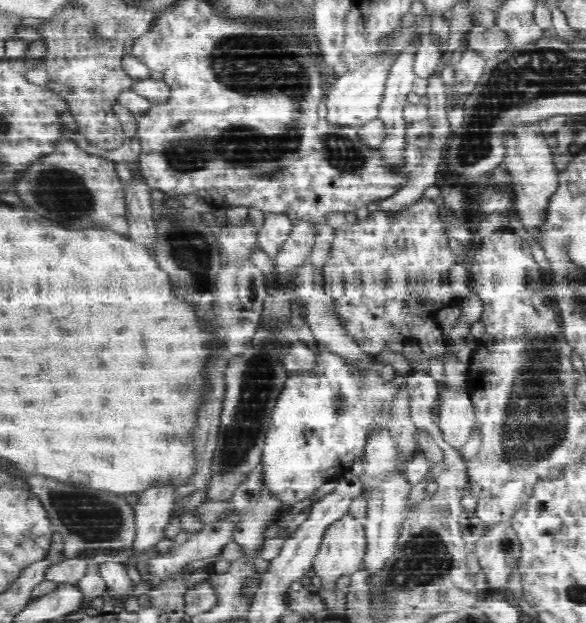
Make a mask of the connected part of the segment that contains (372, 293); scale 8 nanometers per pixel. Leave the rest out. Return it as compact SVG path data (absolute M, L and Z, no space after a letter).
M422 196L394 219L376 210L363 214L358 225L344 225L335 232L330 259L325 263L325 274L327 291L338 302L338 312L346 320L346 329L376 357L380 351L390 347L392 351L404 355L408 361L417 361L413 371L428 371L429 353L444 357L449 352L446 345L440 343L448 341L450 323L460 313L460 301L448 287L448 270L458 260L457 257L454 259L454 253L448 246L448 236L441 224L437 205Z

